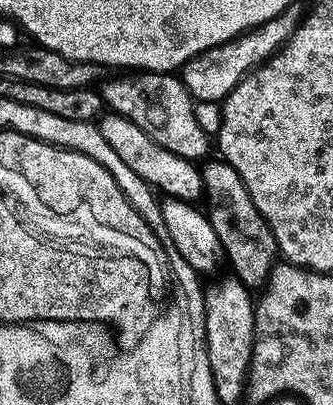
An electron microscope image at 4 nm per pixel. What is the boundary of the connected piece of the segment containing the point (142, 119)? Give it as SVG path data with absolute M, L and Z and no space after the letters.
M136 72L131 76L120 77L124 78L116 78L108 83L105 81L102 86L104 104L111 113L120 114L126 120L138 124L138 128L142 128L142 132L146 132L154 144L162 144L162 148L174 156L194 163L209 157L210 137L198 124L197 103L175 73Z

